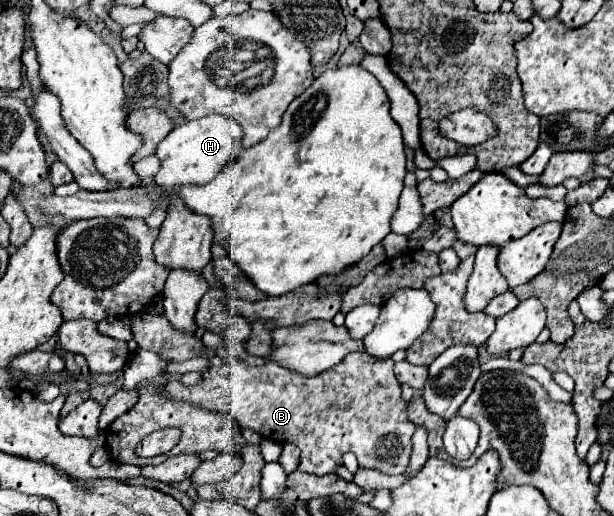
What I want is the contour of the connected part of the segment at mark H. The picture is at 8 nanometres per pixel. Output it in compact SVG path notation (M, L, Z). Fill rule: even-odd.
M209 115L203 119L187 121L175 127L155 149L161 169L155 175L155 183L161 187L181 187L181 185L205 185L209 183L225 163L241 149L241 129L231 119L223 115Z

